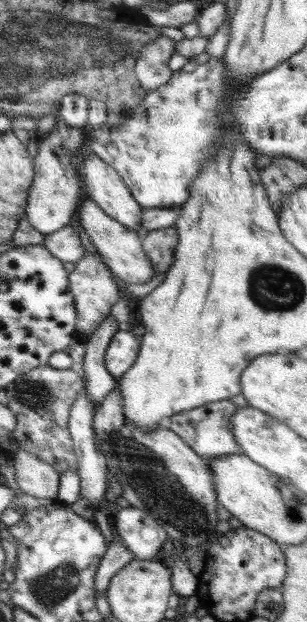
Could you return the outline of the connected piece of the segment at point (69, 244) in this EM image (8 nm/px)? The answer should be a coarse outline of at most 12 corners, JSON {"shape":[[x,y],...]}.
{"shape":[[75,221],[42,245],[69,267],[87,255]]}

